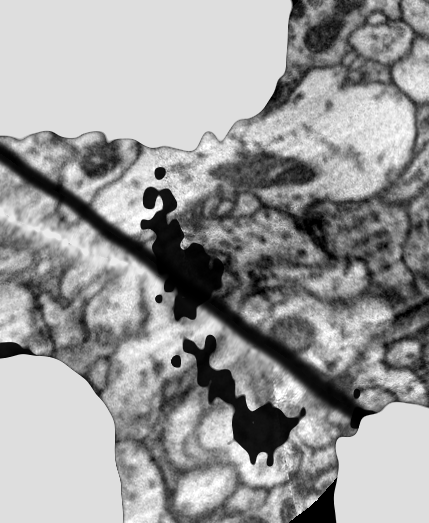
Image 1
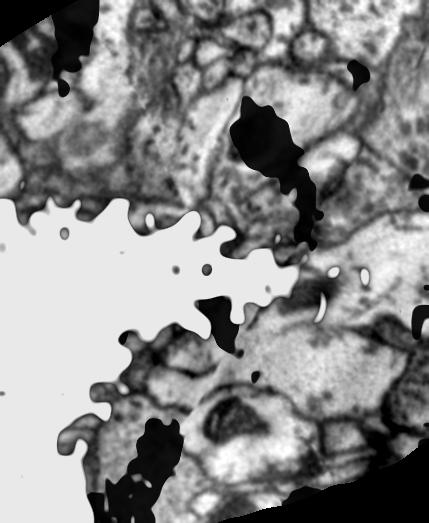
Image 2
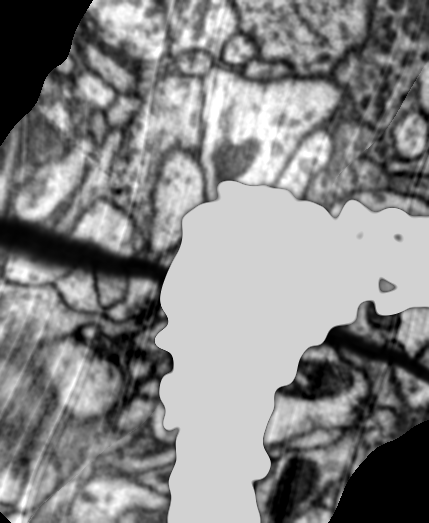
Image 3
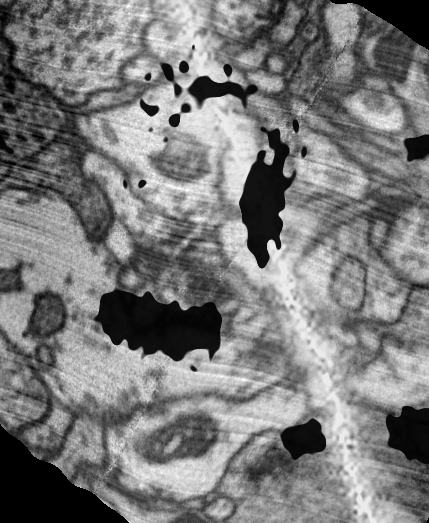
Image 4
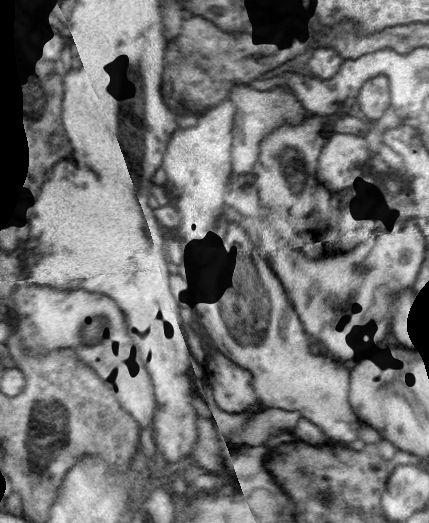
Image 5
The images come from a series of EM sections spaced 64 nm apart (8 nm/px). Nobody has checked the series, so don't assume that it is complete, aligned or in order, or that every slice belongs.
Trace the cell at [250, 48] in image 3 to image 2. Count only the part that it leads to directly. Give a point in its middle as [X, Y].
[308, 46]

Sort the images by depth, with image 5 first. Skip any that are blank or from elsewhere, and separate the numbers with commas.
5, 1, 2, 4, 3

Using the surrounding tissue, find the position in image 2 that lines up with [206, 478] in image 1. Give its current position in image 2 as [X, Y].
[48, 120]

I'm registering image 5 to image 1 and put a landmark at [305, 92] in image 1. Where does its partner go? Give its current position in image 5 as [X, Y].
[78, 128]

